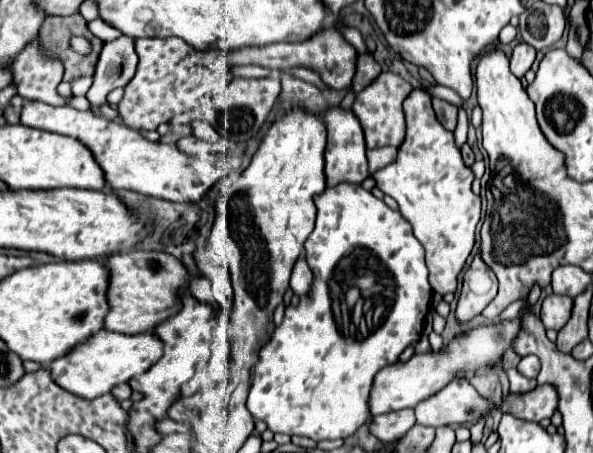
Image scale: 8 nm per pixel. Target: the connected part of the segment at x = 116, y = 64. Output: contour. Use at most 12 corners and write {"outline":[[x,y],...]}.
{"outline":[[131,37],[103,45],[87,99],[105,103],[137,69]]}

